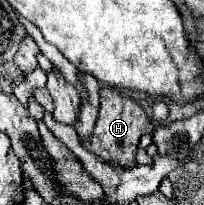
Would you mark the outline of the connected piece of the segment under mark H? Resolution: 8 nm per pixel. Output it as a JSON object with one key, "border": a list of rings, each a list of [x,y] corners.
{"border":[[[102,88],[100,90],[100,114],[98,114],[98,120],[96,120],[96,128],[92,132],[92,138],[82,140],[82,144],[108,164],[132,168],[132,166],[136,166],[134,154],[136,154],[136,148],[138,148],[140,136],[152,134],[152,132],[154,132],[152,120],[146,116],[146,112],[134,100],[122,96],[118,90]]]}

